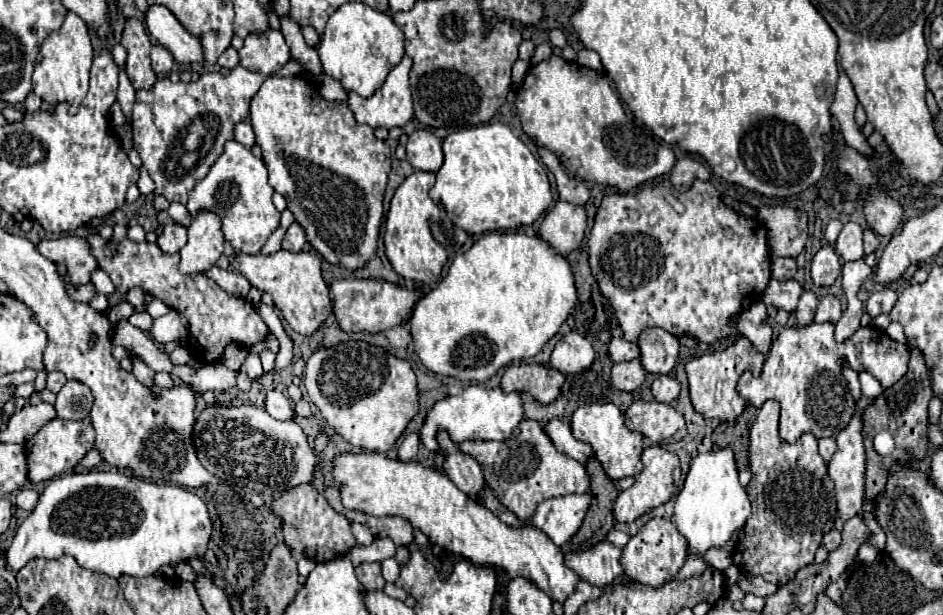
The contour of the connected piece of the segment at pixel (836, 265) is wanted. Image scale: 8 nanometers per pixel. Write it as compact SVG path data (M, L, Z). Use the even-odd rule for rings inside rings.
M822 246L812 258L810 276L816 286L832 286L840 276L840 258L832 246Z

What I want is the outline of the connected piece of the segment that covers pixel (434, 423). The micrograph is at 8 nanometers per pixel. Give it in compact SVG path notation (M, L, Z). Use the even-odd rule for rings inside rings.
M470 384L460 396L448 396L426 412L426 420L420 428L420 440L430 452L440 450L436 442L440 432L448 432L456 444L462 444L464 440L508 440L512 430L522 422L522 414L522 394L504 394L500 388L486 390L480 384Z

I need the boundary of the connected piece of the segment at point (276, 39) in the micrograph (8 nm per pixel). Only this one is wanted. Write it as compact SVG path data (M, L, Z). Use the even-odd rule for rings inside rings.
M268 30L264 34L250 34L244 40L244 48L238 50L240 66L260 72L264 76L274 74L290 60L290 48L278 30Z

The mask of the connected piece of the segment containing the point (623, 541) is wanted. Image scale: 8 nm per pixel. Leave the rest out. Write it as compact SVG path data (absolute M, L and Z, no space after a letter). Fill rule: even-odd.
M610 530L608 532L608 536L606 536L606 540L610 542L610 544L614 544L614 546L618 546L618 548L624 548L626 544L628 544L628 540L630 540L630 536L626 534L626 532L620 532L620 530Z

